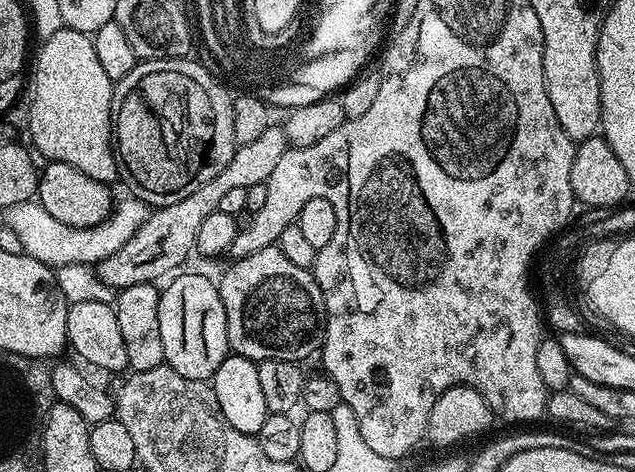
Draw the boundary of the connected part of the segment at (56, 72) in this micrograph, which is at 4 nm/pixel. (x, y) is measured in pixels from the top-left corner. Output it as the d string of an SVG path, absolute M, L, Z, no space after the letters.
M63 26L56 34L41 41L38 53L33 53L32 67L28 76L28 96L30 92L30 136L34 144L55 164L67 164L88 178L107 186L120 176L120 161L112 143L112 105L115 85L104 74L100 61L96 59L96 46L87 33L77 32Z

